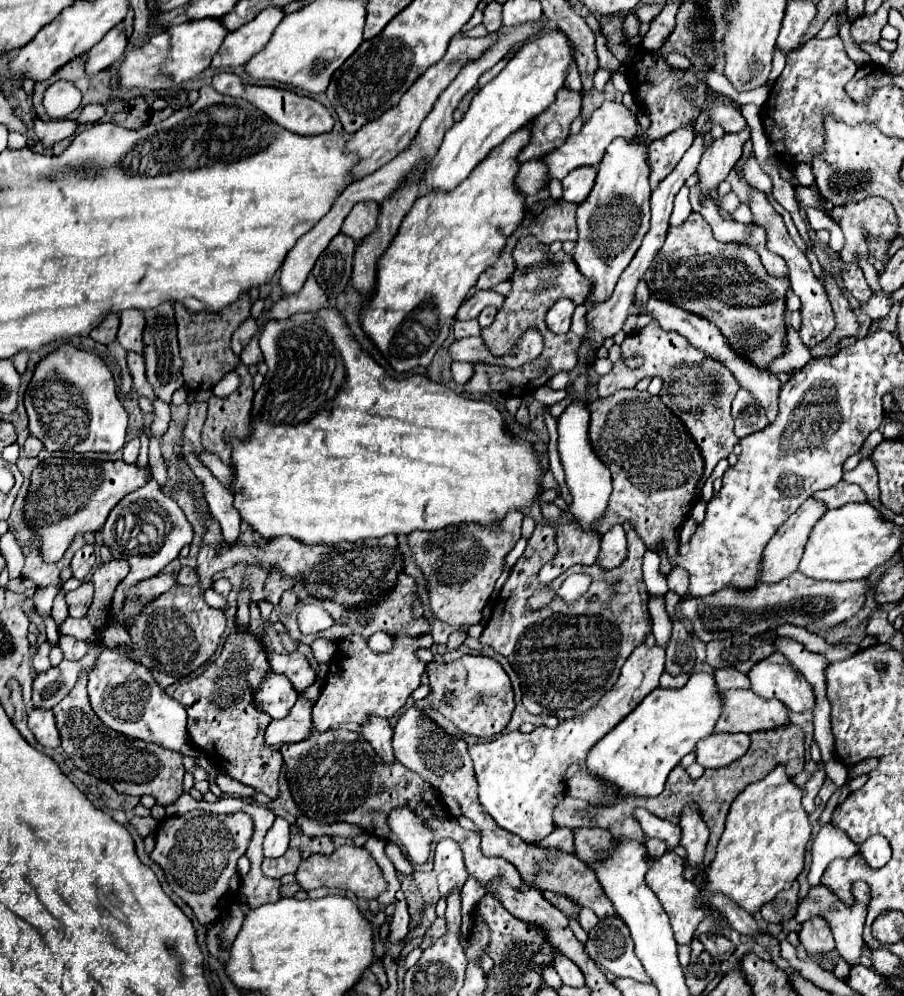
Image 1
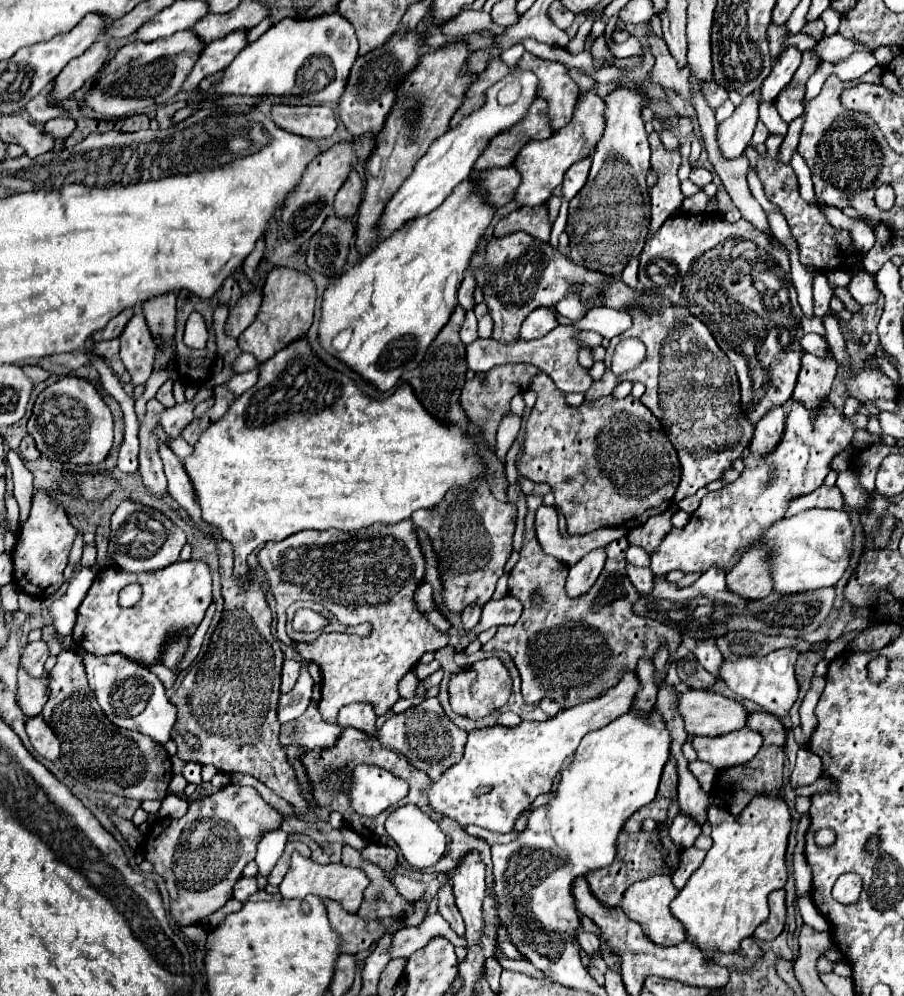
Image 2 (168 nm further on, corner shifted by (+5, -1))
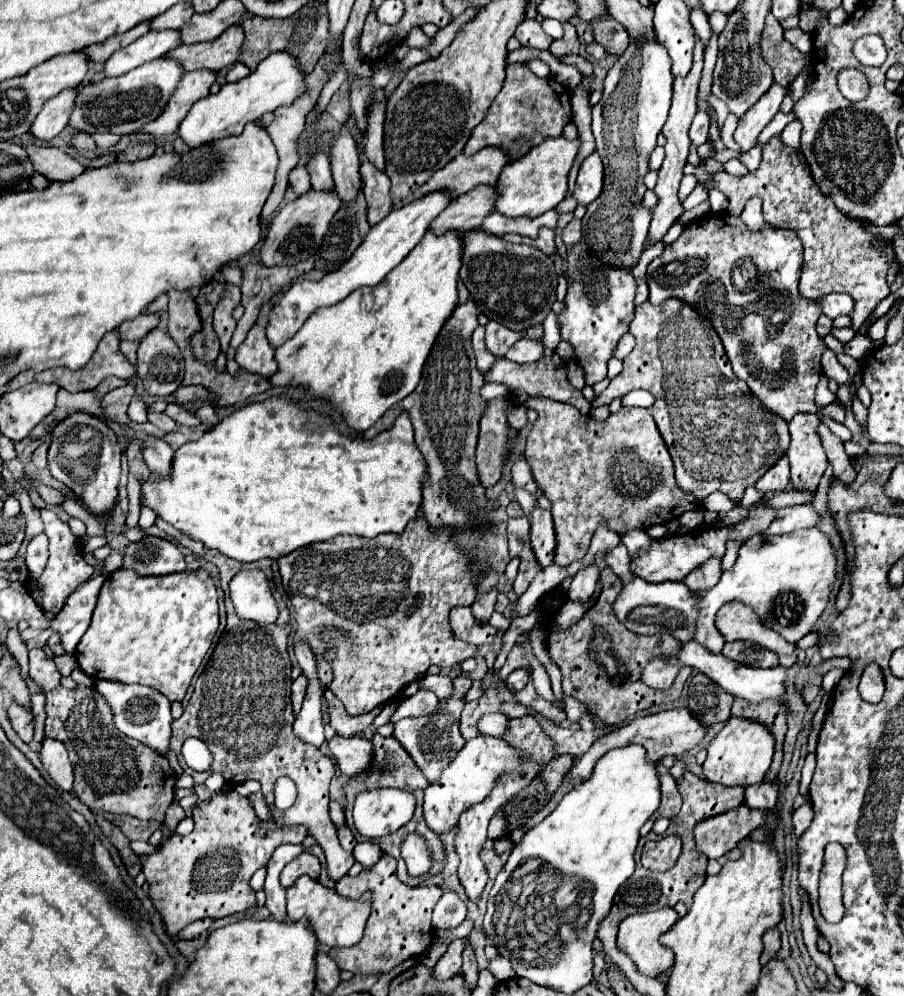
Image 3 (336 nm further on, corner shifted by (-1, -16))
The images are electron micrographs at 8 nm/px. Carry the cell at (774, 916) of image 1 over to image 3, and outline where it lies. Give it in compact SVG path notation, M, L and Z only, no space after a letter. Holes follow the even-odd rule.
M778 928L768 930L768 932L764 934L762 942L764 942L764 952L762 952L762 956L760 956L760 964L764 966L768 960L772 960L772 958L776 956L776 952L778 952L778 948L780 948L780 932L778 932Z

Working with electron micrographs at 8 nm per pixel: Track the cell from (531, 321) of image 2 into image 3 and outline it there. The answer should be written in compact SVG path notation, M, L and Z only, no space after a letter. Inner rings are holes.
M518 340L502 358L516 362L516 364L526 364L526 362L536 362L544 354L544 344L538 340Z

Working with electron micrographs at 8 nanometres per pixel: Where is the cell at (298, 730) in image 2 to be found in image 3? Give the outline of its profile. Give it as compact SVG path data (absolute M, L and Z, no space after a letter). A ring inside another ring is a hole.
M336 734L328 744L330 744L332 758L336 760L336 764L346 776L350 778L368 776L370 766L372 766L372 756L374 756L374 748L370 740L364 740L358 736L344 738Z

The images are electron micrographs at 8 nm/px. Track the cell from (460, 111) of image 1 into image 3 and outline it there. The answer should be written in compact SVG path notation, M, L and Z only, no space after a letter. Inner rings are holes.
M508 64L504 88L488 108L488 116L474 128L464 154L472 156L486 146L498 146L510 156L510 160L518 160L532 146L540 144L540 140L558 138L570 122L570 116L570 92L566 86L558 84L552 76L538 78L524 64Z

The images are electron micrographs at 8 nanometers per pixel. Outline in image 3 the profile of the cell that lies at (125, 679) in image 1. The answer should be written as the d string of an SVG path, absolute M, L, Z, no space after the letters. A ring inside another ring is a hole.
M96 680L96 688L110 704L112 714L114 714L114 724L122 734L142 744L148 744L150 748L156 748L156 752L160 754L166 754L168 742L170 742L172 716L170 716L170 700L164 694L156 692L154 688L142 686L142 684L128 686L128 684L110 682L110 680Z

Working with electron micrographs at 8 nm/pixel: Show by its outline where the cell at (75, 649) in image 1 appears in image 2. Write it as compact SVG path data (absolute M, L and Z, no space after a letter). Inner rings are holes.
M62 649L58 655L58 663L48 675L50 699L44 705L42 717L60 741L60 761L66 771L90 789L108 791L138 801L164 799L168 783L172 779L172 765L166 749L138 731L114 727L104 717L94 693L88 689L82 657L76 651Z

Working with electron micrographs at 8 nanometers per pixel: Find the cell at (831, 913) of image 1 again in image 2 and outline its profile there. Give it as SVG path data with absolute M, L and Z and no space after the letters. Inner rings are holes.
M856 873L840 875L834 889L832 889L834 899L840 901L840 903L846 903L846 905L858 903L860 893L862 893L862 877L856 875Z

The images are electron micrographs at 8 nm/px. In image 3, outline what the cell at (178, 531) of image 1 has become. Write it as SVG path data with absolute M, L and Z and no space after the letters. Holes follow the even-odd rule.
M148 536L124 548L124 568L132 568L140 576L164 576L186 570L186 564L182 552L172 542Z

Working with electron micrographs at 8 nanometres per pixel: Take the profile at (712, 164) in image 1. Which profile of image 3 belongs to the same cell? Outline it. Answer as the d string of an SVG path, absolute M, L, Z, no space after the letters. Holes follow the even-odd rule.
M772 82L768 92L738 120L734 140L742 146L742 152L748 152L752 146L756 146L758 134L778 112L778 106L784 100L786 92L788 92L788 88L780 86L778 82Z

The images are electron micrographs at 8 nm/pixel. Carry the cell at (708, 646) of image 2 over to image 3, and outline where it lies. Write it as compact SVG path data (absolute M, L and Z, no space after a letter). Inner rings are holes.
M804 528L784 536L752 536L742 544L736 564L722 574L718 584L706 590L694 590L698 598L694 640L704 644L710 652L720 652L724 640L716 632L714 616L726 602L742 602L758 614L766 628L796 644L814 630L816 620L826 608L834 578L836 556L828 536L818 528Z

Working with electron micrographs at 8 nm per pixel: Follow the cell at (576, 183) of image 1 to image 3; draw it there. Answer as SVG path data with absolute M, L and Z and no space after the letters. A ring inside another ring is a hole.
M592 152L580 166L578 172L578 180L576 180L576 188L574 188L574 198L578 200L578 204L590 204L594 202L600 192L602 192L602 182L604 182L604 166L602 166L602 158L598 156L598 152Z

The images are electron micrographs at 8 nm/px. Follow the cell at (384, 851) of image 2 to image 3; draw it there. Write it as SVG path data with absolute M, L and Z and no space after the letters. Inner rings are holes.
M388 854L380 858L372 868L364 868L358 876L342 878L336 882L336 891L345 897L358 899L366 891L371 892L370 918L366 922L364 938L352 948L334 948L330 958L336 960L340 970L350 970L352 974L376 974L390 972L404 964L408 958L423 955L434 942L434 928L430 924L432 908L442 896L438 886L418 886L412 888L396 878L396 860Z

